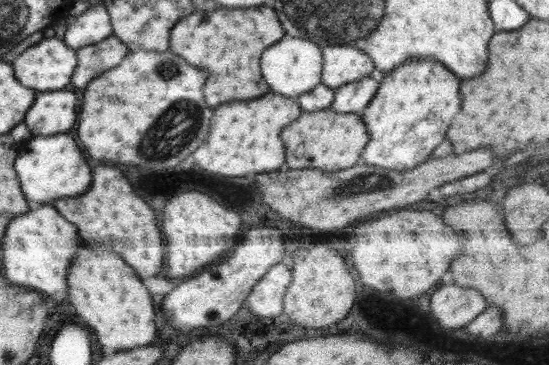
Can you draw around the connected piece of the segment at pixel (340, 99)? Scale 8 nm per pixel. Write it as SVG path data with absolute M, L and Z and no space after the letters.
M368 75L334 89L334 100L330 109L340 114L360 114L366 108L366 105L370 104L374 94L378 92L379 84L380 82Z

